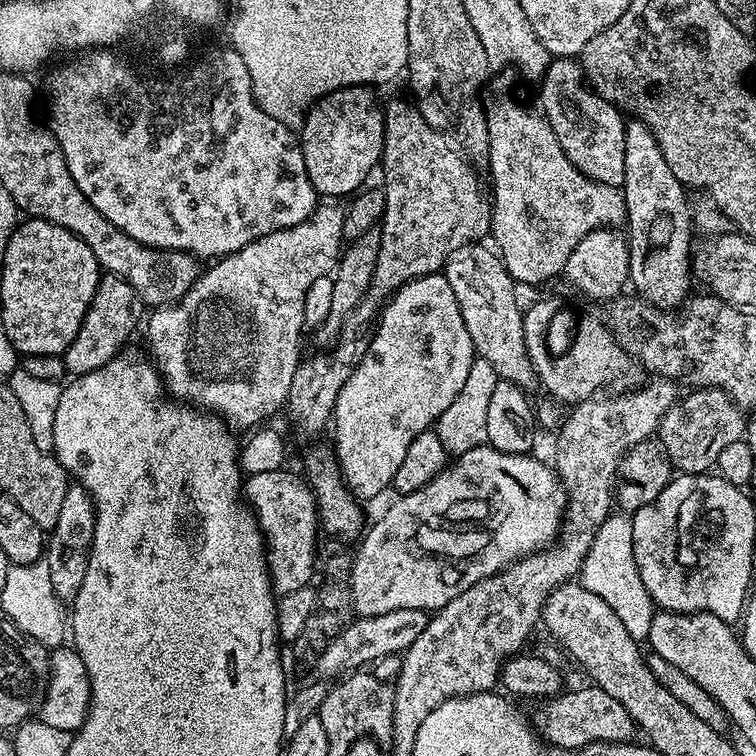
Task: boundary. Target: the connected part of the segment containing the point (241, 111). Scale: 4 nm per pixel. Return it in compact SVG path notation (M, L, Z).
M216 48L213 52L206 53L201 60L194 61L189 68L181 67L176 70L181 72L164 76L161 80L156 76L143 76L138 69L131 68L122 57L115 56L116 54L112 50L88 50L77 55L80 56L77 60L68 60L65 64L58 65L48 76L46 123L66 158L70 178L74 178L78 190L86 194L90 206L94 206L94 210L106 217L119 232L125 232L148 248L163 248L169 254L187 252L189 256L197 258L223 258L233 256L247 244L271 232L298 226L303 220L312 217L318 207L318 194L310 182L310 174L306 174L306 162L297 133L278 122L278 118L270 118L266 110L257 106L252 93L250 70L246 70L246 62L242 62L242 54L238 54L235 48Z

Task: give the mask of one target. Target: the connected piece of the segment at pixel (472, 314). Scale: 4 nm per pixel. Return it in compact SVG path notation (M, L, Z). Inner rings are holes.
M483 243L474 244L458 250L444 265L442 274L446 282L450 282L450 290L454 290L454 298L458 298L458 310L462 310L462 322L466 322L466 331L470 333L470 342L476 347L476 355L481 360L490 362L494 366L497 377L514 382L514 386L525 390L536 388L538 379L534 366L526 350L524 337L524 312L520 300L516 297L518 285L512 275L506 270L503 260L491 247L484 248Z

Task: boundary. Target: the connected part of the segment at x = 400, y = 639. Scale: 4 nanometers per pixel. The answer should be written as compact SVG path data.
M396 610L389 614L357 617L340 632L334 642L325 645L323 652L317 655L314 671L320 678L336 674L340 676L376 663L382 657L401 655L424 632L429 619L429 613L418 610Z

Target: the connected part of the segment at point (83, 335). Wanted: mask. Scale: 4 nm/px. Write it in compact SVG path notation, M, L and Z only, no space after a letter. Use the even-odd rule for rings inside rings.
M111 274L100 277L100 285L94 294L94 302L78 330L78 338L64 351L67 373L73 377L85 376L106 366L115 356L121 355L124 343L136 328L136 292L122 278Z

